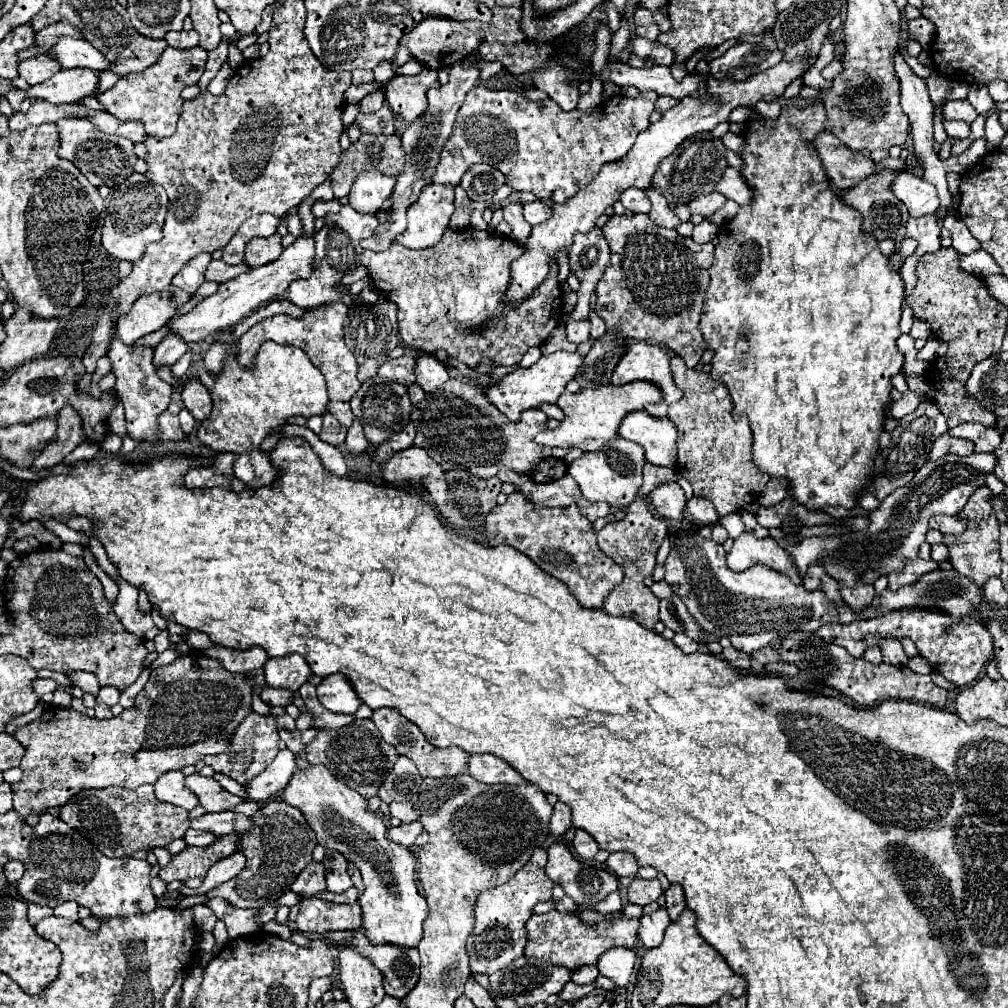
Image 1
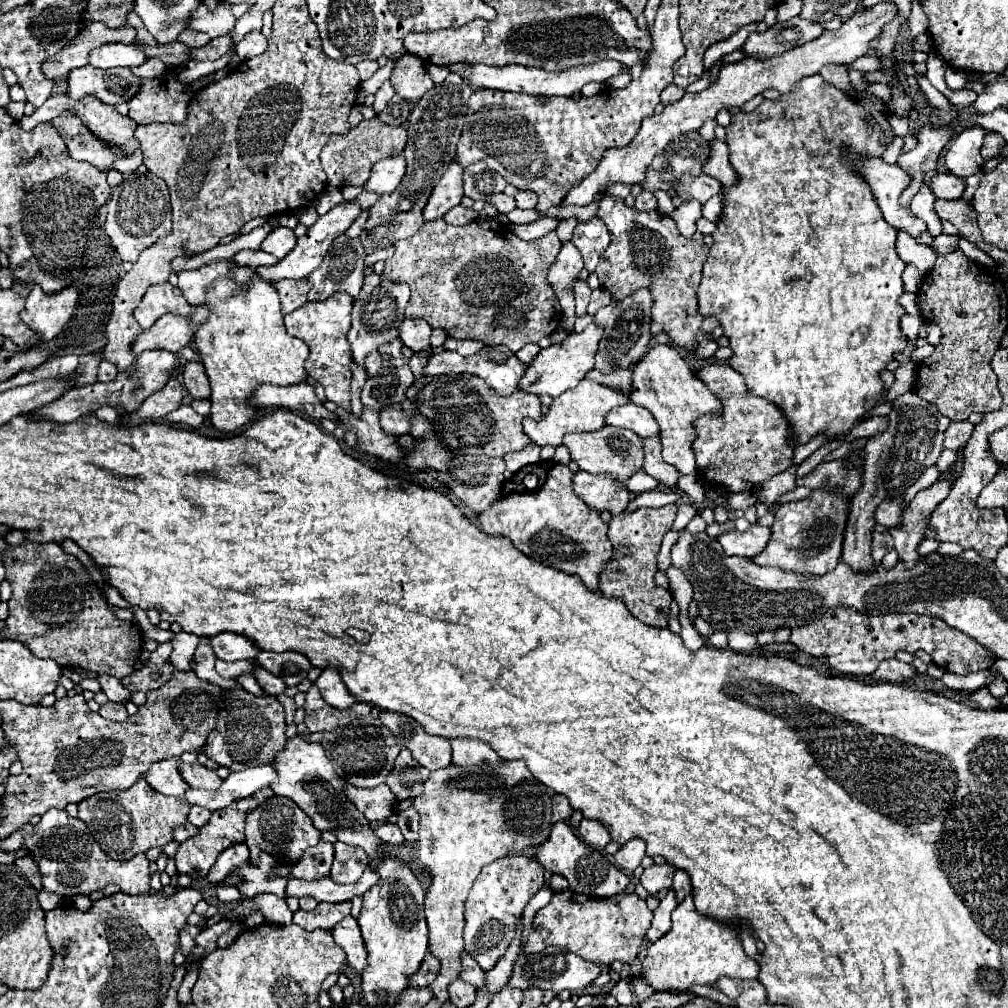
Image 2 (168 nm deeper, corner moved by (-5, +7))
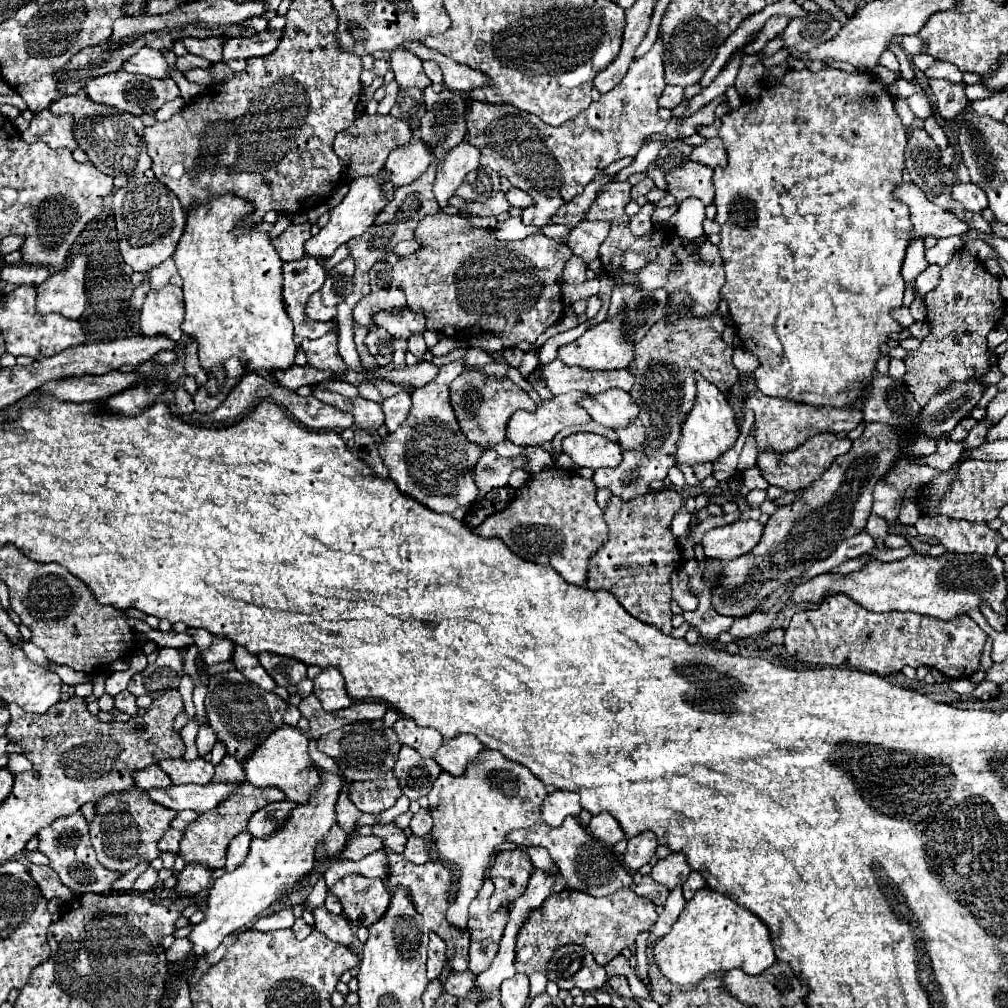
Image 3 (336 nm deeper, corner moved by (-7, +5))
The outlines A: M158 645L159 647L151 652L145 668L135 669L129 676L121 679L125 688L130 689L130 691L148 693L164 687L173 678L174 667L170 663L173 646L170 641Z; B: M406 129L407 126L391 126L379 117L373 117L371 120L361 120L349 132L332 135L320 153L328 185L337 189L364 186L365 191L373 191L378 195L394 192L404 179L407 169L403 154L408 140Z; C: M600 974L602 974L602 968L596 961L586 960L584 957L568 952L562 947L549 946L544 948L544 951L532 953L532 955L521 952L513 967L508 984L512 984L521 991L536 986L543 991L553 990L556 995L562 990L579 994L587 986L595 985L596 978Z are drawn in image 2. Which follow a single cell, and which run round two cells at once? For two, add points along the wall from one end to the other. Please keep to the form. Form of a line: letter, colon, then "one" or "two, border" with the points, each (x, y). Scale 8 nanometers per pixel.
A: one
B: two, border (402, 153), (382, 157), (371, 168), (364, 185)
C: one

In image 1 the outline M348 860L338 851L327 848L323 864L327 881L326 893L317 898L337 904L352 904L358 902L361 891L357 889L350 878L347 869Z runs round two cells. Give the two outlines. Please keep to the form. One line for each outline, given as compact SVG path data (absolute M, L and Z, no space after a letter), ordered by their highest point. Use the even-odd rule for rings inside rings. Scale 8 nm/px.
M327 848L323 864L325 867L325 879L327 881L327 890L334 893L344 893L354 884L350 878L350 874L347 869L348 860L344 858L338 851Z
M353 886L344 891L344 893L334 894L328 890L326 893L319 894L317 898L325 899L337 904L352 904L358 902L361 891L357 889L357 886Z

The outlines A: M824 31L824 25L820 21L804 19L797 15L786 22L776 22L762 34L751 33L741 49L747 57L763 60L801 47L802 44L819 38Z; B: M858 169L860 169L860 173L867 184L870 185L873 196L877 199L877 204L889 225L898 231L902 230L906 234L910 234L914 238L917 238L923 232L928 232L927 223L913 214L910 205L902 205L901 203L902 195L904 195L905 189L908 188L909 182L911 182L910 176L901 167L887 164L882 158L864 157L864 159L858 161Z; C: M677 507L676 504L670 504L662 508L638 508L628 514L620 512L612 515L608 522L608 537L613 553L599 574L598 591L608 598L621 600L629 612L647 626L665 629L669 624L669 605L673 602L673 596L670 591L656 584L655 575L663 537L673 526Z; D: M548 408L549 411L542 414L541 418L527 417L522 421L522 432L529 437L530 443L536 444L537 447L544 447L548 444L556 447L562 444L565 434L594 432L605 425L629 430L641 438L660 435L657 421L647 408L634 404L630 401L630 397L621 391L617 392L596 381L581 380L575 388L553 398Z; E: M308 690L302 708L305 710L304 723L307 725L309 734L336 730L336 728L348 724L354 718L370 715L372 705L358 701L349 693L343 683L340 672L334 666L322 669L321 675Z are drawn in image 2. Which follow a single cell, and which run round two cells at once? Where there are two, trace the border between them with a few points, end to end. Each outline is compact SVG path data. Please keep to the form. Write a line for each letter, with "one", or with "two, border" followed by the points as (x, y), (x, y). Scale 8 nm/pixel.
A: one
B: one
C: one
D: two, border (630, 401), (611, 408), (604, 415), (603, 421), (605, 424)
E: two, border (314, 683), (322, 698), (330, 705), (339, 709), (344, 709), (357, 700)

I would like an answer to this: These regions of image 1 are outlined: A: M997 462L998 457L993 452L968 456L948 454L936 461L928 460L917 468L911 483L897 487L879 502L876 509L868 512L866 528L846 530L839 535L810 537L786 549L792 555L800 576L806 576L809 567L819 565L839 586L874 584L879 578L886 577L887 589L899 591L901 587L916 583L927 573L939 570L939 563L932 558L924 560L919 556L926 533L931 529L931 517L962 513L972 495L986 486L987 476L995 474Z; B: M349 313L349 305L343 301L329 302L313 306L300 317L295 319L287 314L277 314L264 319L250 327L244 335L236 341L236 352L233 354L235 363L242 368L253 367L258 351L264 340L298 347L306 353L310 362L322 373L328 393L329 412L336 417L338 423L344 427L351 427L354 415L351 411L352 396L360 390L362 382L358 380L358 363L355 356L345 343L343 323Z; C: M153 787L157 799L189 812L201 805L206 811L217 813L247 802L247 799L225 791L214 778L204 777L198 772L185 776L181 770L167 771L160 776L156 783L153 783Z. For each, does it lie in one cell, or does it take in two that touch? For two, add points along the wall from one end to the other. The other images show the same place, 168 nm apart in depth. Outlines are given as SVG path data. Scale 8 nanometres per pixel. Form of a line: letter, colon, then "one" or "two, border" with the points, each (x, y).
A: two, border (919, 556), (911, 559), (902, 570), (897, 573), (890, 573), (886, 577)
B: one
C: two, border (185, 776), (184, 784), (196, 796), (200, 804)

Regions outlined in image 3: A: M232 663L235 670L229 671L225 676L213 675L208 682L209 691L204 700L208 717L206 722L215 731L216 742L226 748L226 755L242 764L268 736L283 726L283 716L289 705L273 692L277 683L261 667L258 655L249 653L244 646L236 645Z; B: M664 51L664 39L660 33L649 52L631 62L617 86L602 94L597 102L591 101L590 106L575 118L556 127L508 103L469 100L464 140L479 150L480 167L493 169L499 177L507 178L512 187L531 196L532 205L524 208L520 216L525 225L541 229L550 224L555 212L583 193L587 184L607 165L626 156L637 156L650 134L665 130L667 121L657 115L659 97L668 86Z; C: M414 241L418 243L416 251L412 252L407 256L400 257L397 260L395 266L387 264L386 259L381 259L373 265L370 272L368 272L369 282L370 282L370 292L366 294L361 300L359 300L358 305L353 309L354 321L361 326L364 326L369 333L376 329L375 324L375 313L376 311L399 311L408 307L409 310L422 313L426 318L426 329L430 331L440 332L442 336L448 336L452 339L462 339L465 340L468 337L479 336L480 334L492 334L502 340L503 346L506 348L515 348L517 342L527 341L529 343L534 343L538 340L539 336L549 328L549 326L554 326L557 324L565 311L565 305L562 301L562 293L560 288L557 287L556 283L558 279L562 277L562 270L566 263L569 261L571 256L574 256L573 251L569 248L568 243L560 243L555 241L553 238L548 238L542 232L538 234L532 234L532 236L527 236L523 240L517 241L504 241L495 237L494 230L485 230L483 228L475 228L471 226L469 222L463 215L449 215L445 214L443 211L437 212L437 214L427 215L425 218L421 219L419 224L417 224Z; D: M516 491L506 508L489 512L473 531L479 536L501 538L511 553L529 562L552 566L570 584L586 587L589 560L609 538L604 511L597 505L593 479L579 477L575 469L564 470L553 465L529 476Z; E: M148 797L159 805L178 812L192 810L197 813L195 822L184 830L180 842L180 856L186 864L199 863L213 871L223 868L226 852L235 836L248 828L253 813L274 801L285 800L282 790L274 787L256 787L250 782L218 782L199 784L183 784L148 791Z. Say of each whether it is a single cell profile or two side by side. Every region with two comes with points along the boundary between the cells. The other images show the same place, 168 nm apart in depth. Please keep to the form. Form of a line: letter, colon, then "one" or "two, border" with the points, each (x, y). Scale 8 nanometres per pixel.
A: two, border (235, 669), (261, 688), (272, 692)
B: one
C: two, border (392, 266), (392, 282), (405, 295), (406, 306)
D: one
E: two, border (245, 783), (233, 795), (221, 803), (206, 812), (197, 814)

